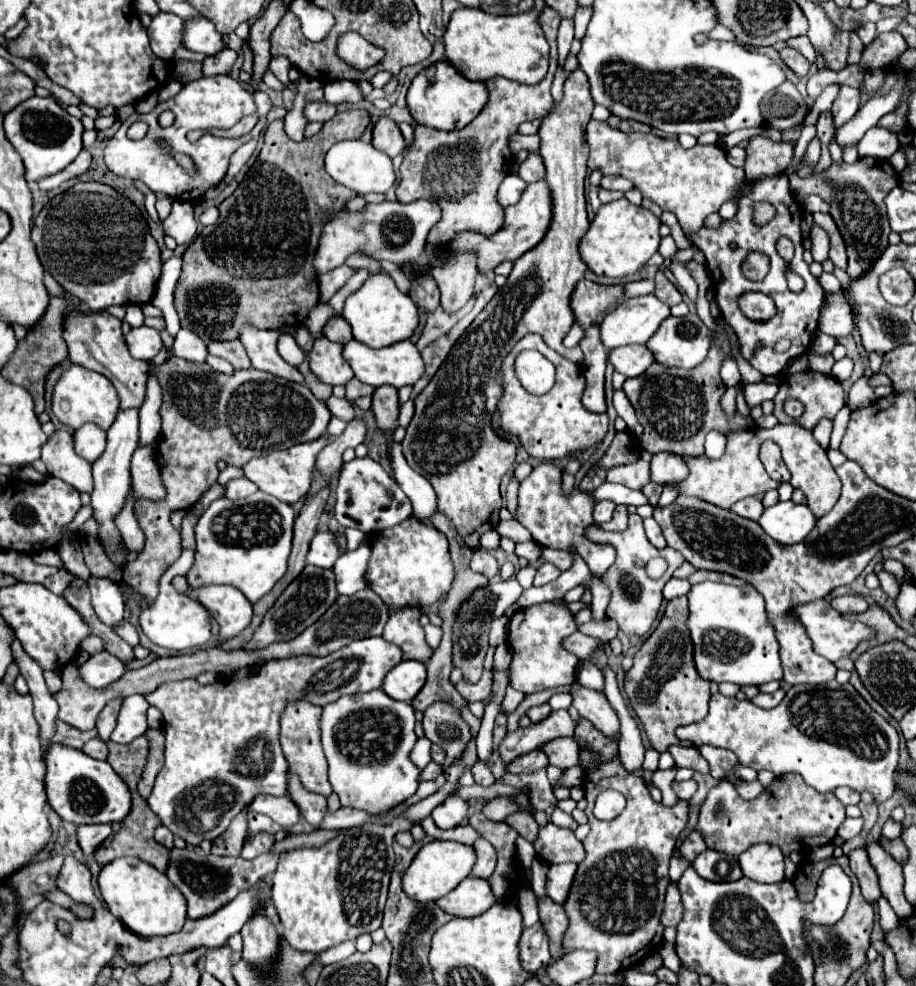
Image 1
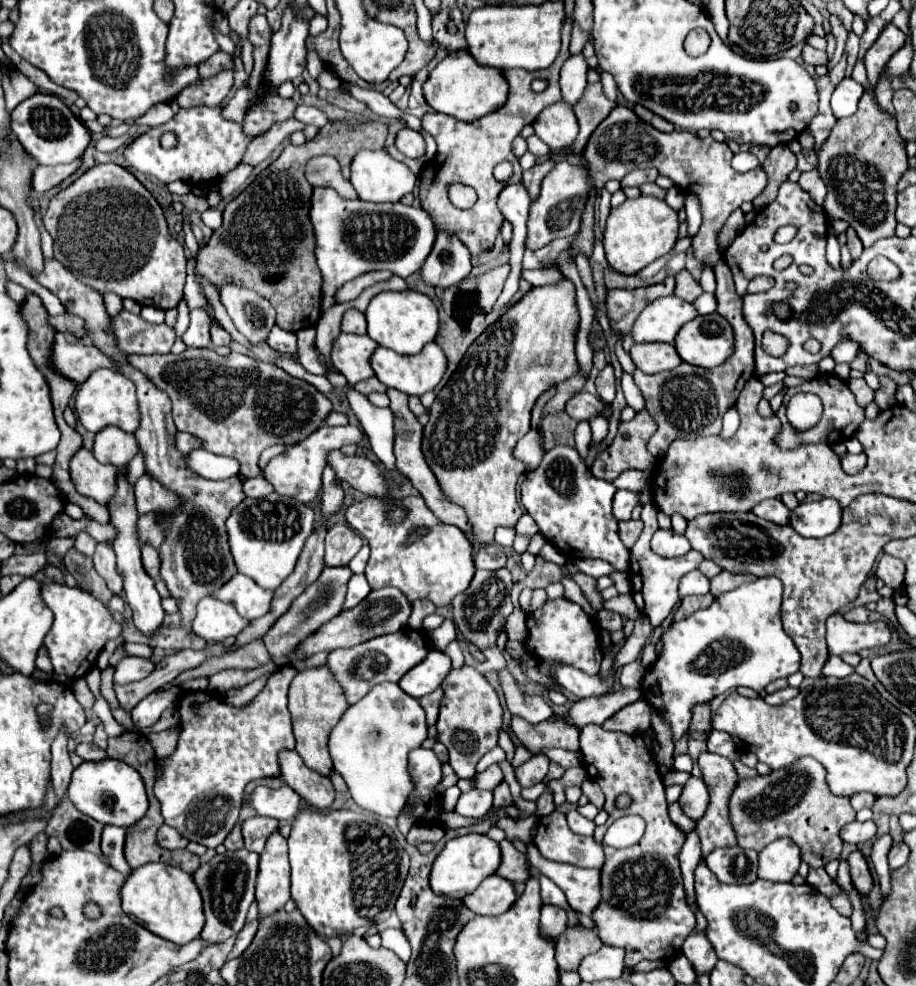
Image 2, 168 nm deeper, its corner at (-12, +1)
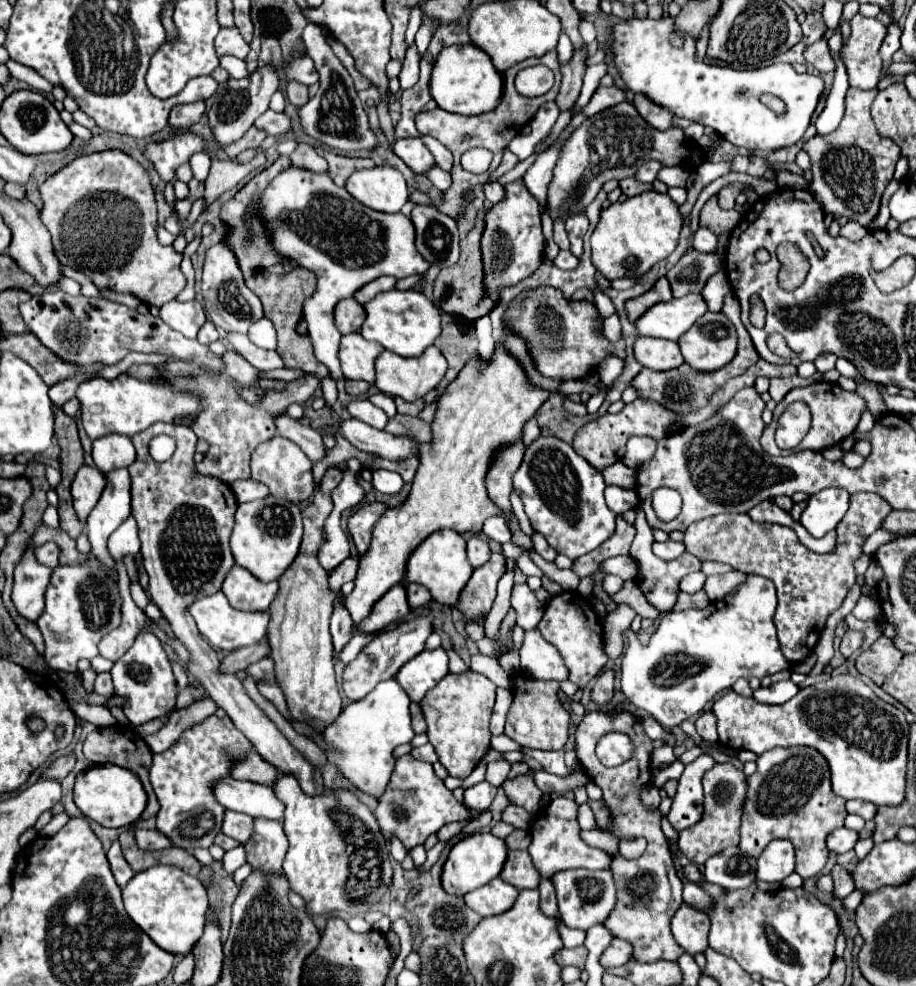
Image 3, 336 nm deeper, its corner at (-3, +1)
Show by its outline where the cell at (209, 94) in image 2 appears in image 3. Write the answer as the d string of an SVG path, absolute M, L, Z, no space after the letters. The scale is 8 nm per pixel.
M197 101L193 105L177 105L177 109L173 109L173 113L169 115L169 127L171 129L189 129L191 125L195 125L201 115L205 111L205 103Z

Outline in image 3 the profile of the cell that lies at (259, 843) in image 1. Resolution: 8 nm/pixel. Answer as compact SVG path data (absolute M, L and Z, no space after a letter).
M225 811L221 831L227 837L237 839L239 843L245 843L245 841L249 841L249 837L253 833L253 817L245 815L245 813L237 813L237 811Z

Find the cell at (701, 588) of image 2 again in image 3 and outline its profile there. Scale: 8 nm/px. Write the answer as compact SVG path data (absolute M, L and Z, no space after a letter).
M701 571L689 573L689 575L685 575L685 577L681 579L681 591L685 591L685 593L697 593L699 589L703 589L705 579L707 579L707 577L705 577Z

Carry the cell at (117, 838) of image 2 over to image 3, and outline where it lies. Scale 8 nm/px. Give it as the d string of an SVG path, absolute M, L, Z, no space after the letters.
M115 841L115 843L111 845L111 849L107 851L107 859L109 859L109 863L111 863L111 871L113 871L113 875L115 875L117 885L119 885L119 887L125 887L125 885L131 881L133 871L131 871L131 867L127 865L127 861L125 861L125 857L123 857L121 847L119 847L117 841Z

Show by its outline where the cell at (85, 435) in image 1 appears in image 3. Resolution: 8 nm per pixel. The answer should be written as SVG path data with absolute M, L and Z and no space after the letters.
M113 435L113 437L101 437L101 441L93 441L93 461L95 461L97 469L103 473L119 469L119 467L129 467L135 459L137 459L137 453L135 453L135 447L129 437Z

